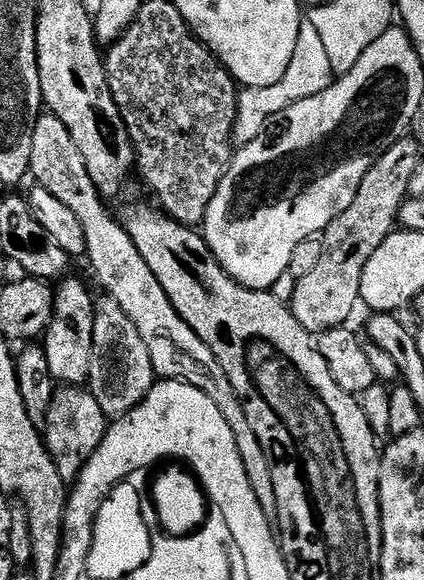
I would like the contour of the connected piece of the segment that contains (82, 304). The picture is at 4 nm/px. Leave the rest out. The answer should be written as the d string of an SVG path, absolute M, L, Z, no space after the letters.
M66 277L56 284L53 296L53 315L43 336L43 350L54 380L61 385L81 385L89 378L93 356L92 295L77 279Z

